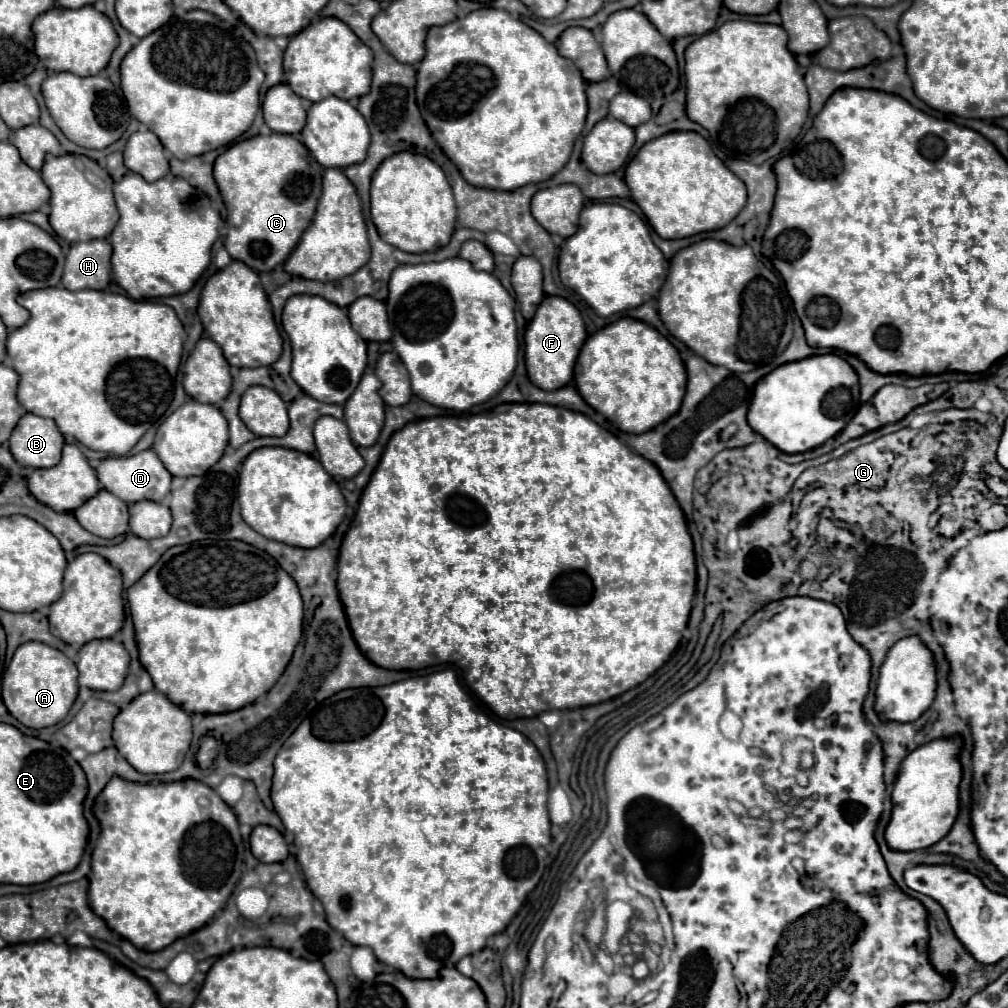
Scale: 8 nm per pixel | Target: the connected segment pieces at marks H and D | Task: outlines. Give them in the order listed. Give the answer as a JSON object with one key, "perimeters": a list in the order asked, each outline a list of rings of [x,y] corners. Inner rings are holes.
{"perimeters":[[[[91,240],[73,244],[67,260],[61,284],[67,290],[105,290],[111,280],[111,244],[109,240]]],[[[149,448],[133,456],[121,456],[121,458],[105,458],[101,460],[97,468],[97,478],[105,490],[121,498],[123,502],[139,502],[139,500],[151,500],[151,502],[163,502],[171,490],[171,474],[159,460],[159,456]]]]}

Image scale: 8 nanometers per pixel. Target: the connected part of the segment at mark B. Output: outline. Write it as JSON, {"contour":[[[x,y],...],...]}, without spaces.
{"contour":[[[25,414],[15,426],[9,444],[13,458],[21,466],[51,468],[59,464],[65,438],[53,420],[37,414]]]}

